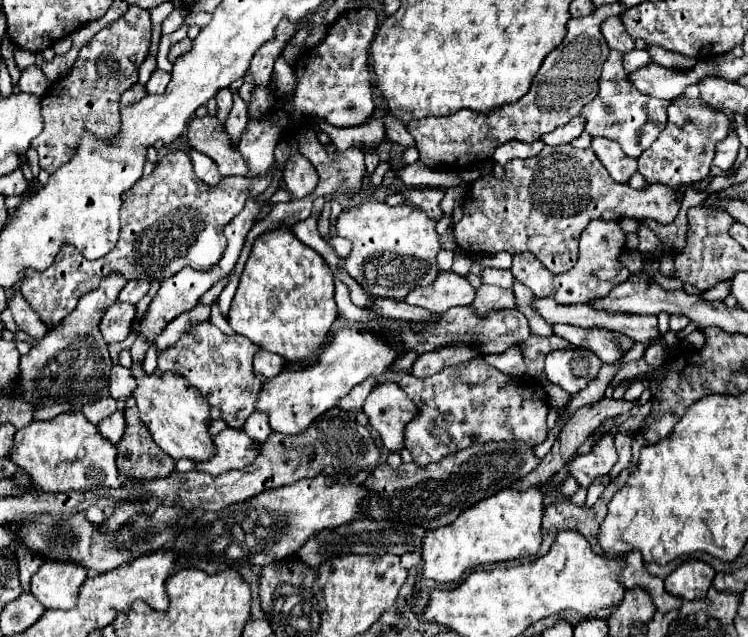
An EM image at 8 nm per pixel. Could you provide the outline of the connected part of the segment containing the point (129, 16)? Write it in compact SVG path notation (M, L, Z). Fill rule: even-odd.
M132 5L118 21L104 27L100 33L92 37L88 45L80 49L80 55L66 77L60 77L52 83L48 95L42 99L42 117L44 131L32 141L32 149L36 149L40 157L40 167L48 173L54 173L60 165L70 161L72 149L78 145L80 135L84 131L92 131L98 137L112 137L120 129L120 95L130 89L138 81L138 69L150 47L150 13Z

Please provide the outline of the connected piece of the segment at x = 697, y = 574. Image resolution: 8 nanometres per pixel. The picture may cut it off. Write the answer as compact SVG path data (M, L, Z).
M690 559L676 567L664 581L664 587L670 595L686 599L686 601L696 601L704 597L708 587L712 585L714 579L714 569L698 559Z

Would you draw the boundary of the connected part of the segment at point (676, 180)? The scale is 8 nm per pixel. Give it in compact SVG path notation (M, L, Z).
M680 97L668 107L668 123L660 137L638 157L638 171L646 177L646 181L662 183L670 189L680 189L684 185L702 181L710 173L716 143L728 137L730 131L732 121L724 113L714 111L700 99L692 101L688 97Z

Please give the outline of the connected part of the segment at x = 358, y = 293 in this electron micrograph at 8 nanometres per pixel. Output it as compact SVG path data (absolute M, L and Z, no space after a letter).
M340 271L340 273L336 273L346 285L348 285L348 289L350 289L350 297L352 297L352 303L354 305L358 305L358 307L370 307L370 305L374 305L374 299L364 291L364 289L360 289L360 285L346 273L346 271Z

